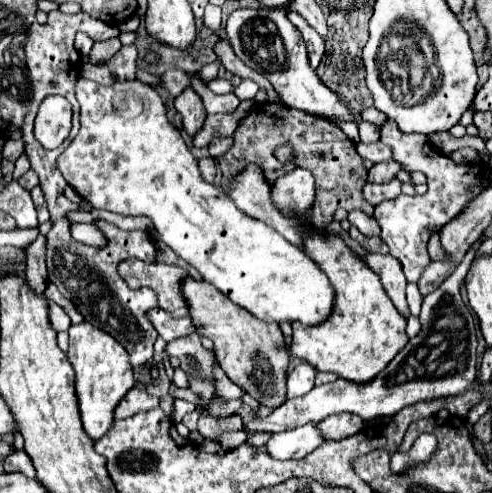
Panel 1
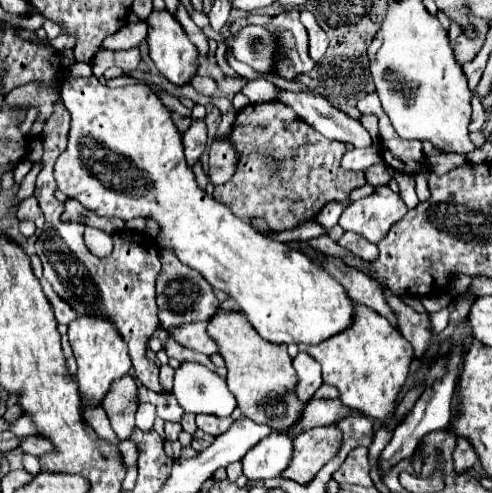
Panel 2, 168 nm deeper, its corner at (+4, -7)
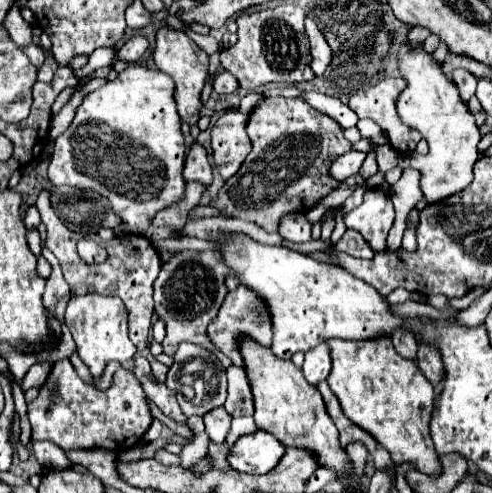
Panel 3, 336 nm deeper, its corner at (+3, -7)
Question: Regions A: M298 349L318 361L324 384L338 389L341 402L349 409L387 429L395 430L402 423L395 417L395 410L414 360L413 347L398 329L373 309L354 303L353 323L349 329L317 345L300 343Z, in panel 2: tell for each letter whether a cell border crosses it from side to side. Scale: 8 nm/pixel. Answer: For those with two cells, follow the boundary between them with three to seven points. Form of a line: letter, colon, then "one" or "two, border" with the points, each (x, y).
A: one

